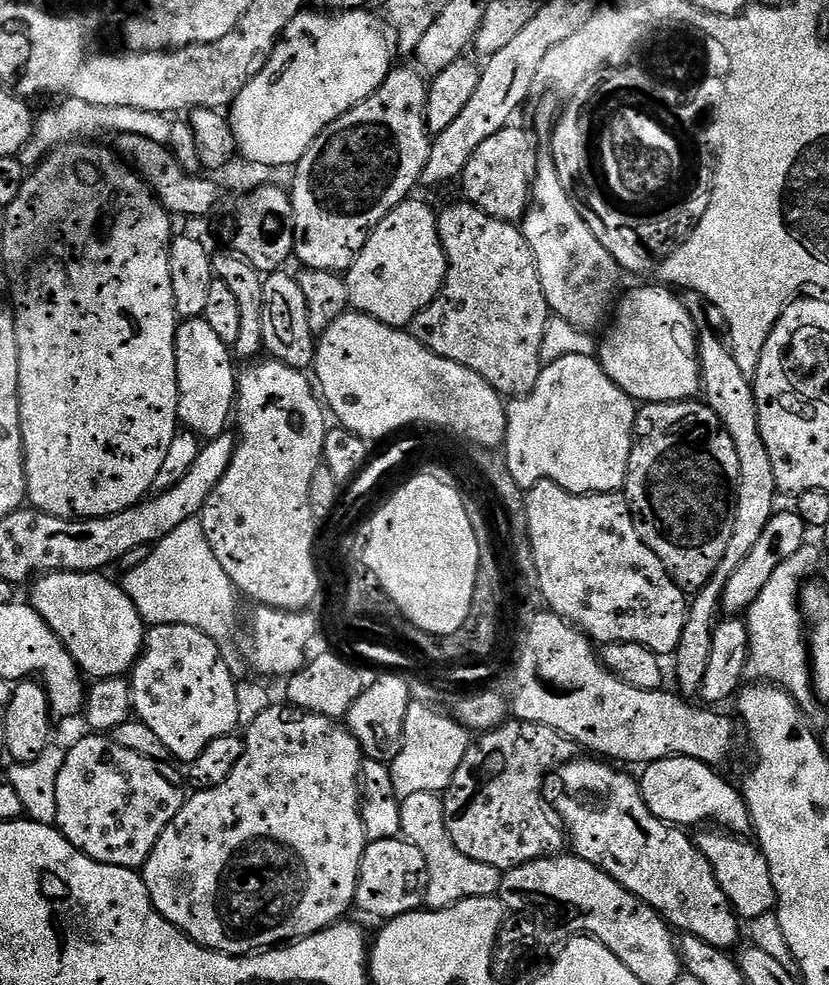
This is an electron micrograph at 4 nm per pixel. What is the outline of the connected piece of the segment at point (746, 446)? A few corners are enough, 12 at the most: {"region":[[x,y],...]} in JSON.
{"region":[[712,332],[698,344],[703,399],[738,454],[730,546],[691,597],[674,653],[702,686],[720,599],[778,511],[752,380]]}

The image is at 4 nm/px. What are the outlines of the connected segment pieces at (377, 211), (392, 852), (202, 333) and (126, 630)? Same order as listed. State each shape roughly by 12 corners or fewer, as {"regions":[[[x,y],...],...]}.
{"regions":[[[415,67],[314,138],[290,187],[294,256],[347,273],[420,184]],[[403,838],[362,854],[355,907],[387,922],[424,904],[422,850]],[[203,318],[176,329],[178,420],[207,442],[234,416],[238,368]],[[45,572],[30,603],[85,677],[131,673],[146,625],[100,572]]]}

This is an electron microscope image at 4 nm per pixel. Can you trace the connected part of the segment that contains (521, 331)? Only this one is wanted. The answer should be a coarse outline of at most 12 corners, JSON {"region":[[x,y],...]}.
{"region":[[441,207],[422,346],[505,398],[540,377],[550,319],[515,223]]}

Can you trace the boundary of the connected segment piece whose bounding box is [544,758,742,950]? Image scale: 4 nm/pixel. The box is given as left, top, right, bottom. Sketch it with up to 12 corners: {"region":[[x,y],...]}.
{"region":[[574,758],[544,778],[571,851],[684,936],[742,921],[635,775]]}

